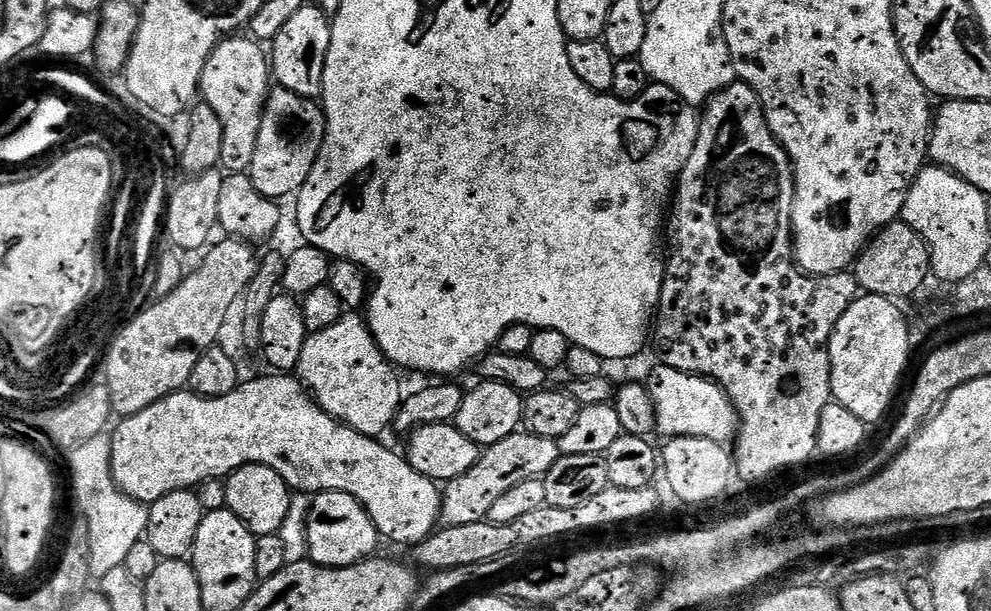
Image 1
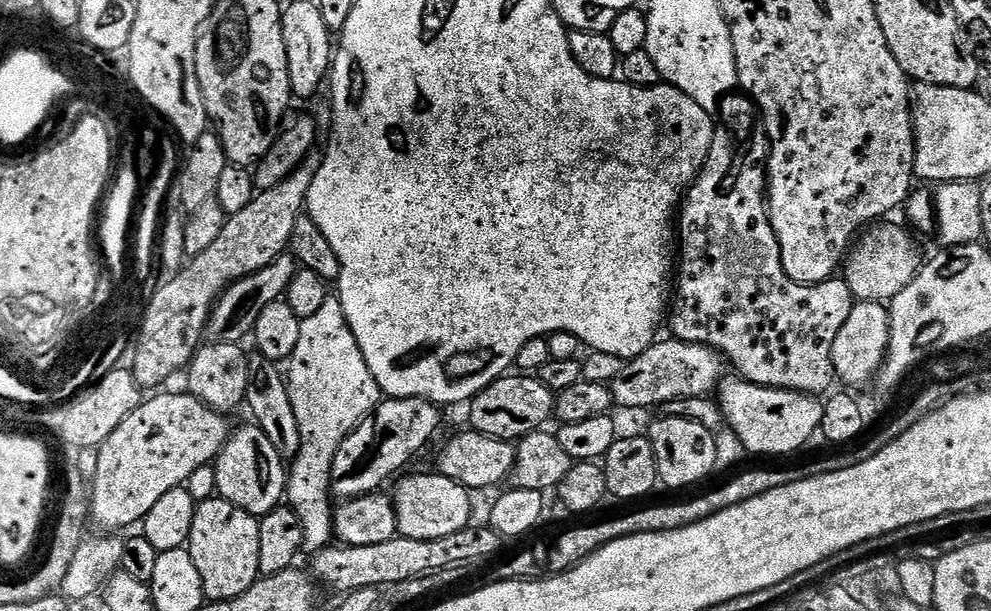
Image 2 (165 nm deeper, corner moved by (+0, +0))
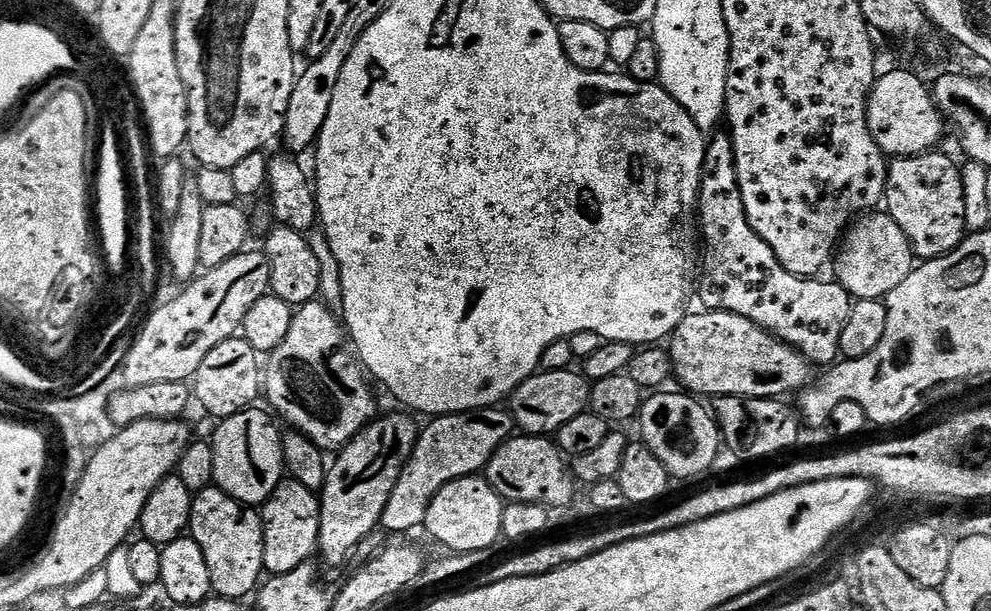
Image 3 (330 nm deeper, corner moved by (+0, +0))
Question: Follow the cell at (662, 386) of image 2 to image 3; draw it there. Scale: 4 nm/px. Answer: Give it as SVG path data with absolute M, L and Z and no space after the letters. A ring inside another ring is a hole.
M689 311L682 318L680 325L673 330L666 348L668 359L672 362L672 376L680 383L677 385L683 391L697 398L749 396L771 400L787 397L787 392L799 393L809 387L814 368L801 352L784 344L777 336L771 336L769 332L762 330L762 326L750 322L748 318L729 312L699 311Z

